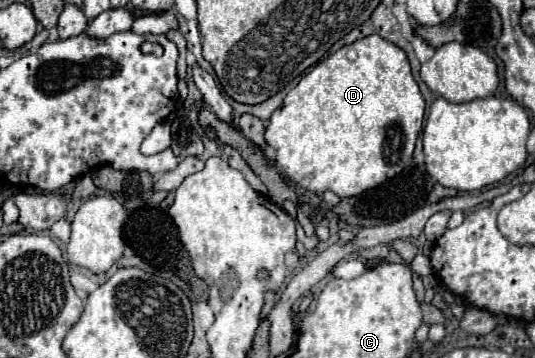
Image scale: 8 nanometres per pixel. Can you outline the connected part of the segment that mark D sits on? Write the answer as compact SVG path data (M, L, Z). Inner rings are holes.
M373 34L339 48L327 60L315 64L269 118L265 142L275 150L275 160L285 176L299 188L313 194L331 190L341 198L349 198L377 188L411 164L424 115L425 100L411 76L405 52Z

